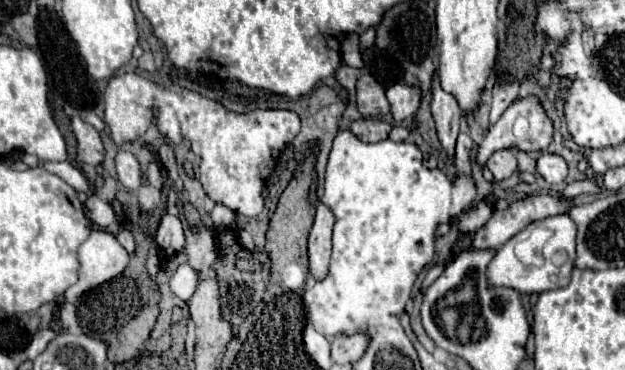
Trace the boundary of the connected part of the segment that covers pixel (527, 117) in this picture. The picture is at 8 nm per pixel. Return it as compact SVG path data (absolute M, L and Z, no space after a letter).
M526 96L526 98L520 98L520 100L514 100L506 112L500 116L500 120L490 126L484 142L480 144L478 148L478 154L476 154L476 160L484 166L486 160L490 158L492 152L496 150L502 150L502 148L518 148L518 150L524 150L524 152L542 152L548 148L548 144L552 142L552 136L554 136L554 126L552 126L552 120L548 118L542 102L536 98L536 96Z

